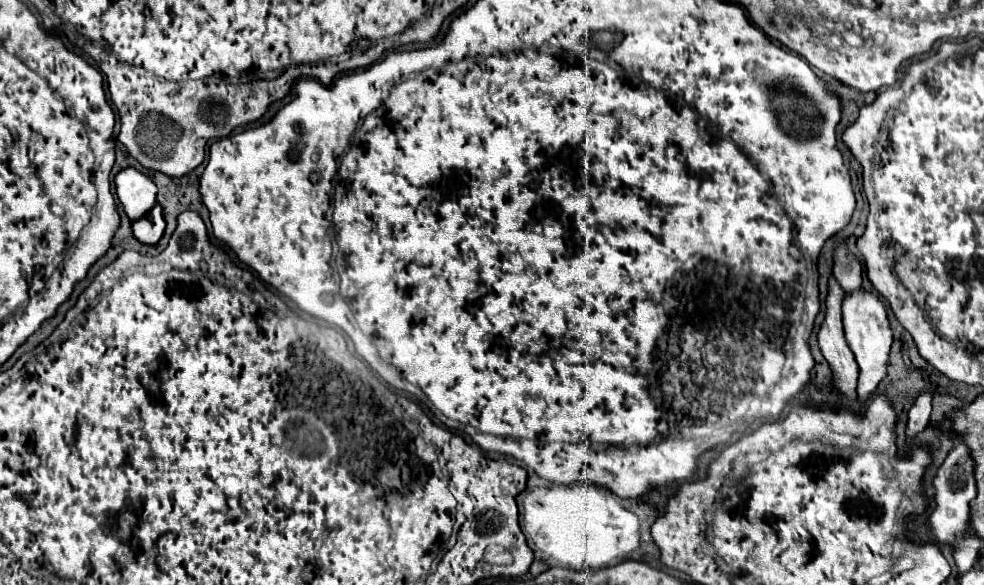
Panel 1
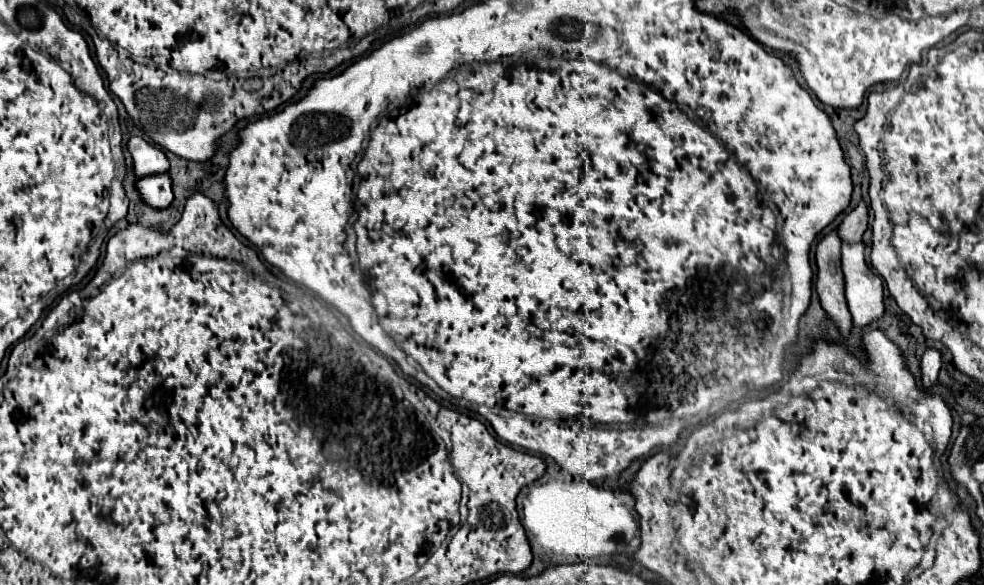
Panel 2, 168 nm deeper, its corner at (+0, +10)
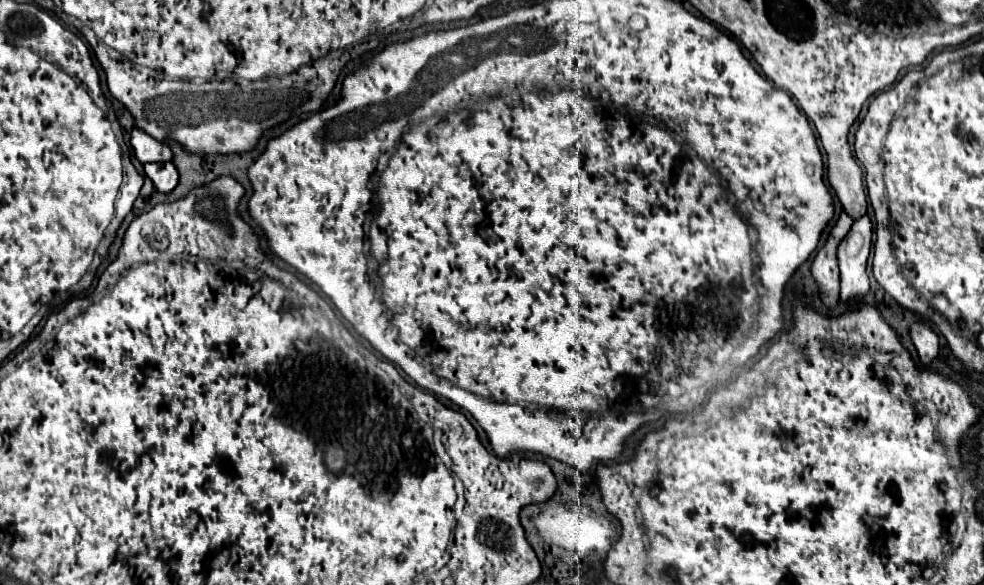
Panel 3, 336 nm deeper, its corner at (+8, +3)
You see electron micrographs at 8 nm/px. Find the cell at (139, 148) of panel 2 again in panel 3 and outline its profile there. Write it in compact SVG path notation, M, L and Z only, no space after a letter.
M135 128L131 132L131 146L133 146L133 152L135 152L135 158L141 162L141 164L149 164L149 162L157 162L157 164L163 164L163 162L169 162L171 160L171 148L163 142L157 142L153 140L151 136L147 136L145 132L141 132L139 128Z

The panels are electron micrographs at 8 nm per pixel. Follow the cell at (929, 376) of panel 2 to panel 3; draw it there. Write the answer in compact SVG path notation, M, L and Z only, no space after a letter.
M917 322L917 324L911 326L911 338L913 338L913 344L917 348L921 364L925 364L925 366L931 364L933 358L937 356L937 352L939 352L939 338L937 338L937 334L929 326Z

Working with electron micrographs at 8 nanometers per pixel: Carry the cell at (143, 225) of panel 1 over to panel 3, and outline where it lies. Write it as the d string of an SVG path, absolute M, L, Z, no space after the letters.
M173 162L145 164L145 176L153 182L153 188L161 194L169 194L177 186L177 170Z

